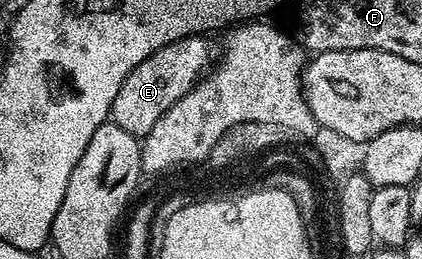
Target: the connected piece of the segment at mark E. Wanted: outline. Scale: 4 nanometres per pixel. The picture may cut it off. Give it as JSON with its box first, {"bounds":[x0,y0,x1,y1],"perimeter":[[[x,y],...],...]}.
{"bounds":[111,36,215,139],"perimeter":[[[205,36],[180,38],[177,42],[159,48],[159,52],[147,56],[147,60],[136,66],[127,80],[123,80],[123,85],[111,104],[111,121],[123,128],[123,132],[131,132],[131,136],[144,139],[151,132],[155,120],[159,120],[163,112],[167,112],[167,108],[171,108],[171,104],[183,97],[210,69],[215,50],[213,54],[213,46],[209,41]]]}

